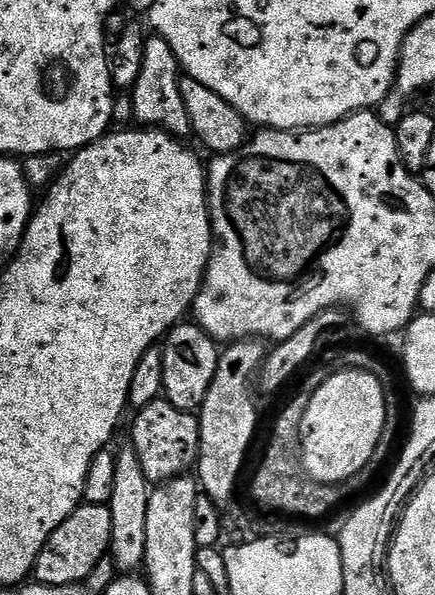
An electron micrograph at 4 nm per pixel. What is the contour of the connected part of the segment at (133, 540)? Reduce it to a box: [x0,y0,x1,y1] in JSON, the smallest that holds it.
[109,445,153,573]

